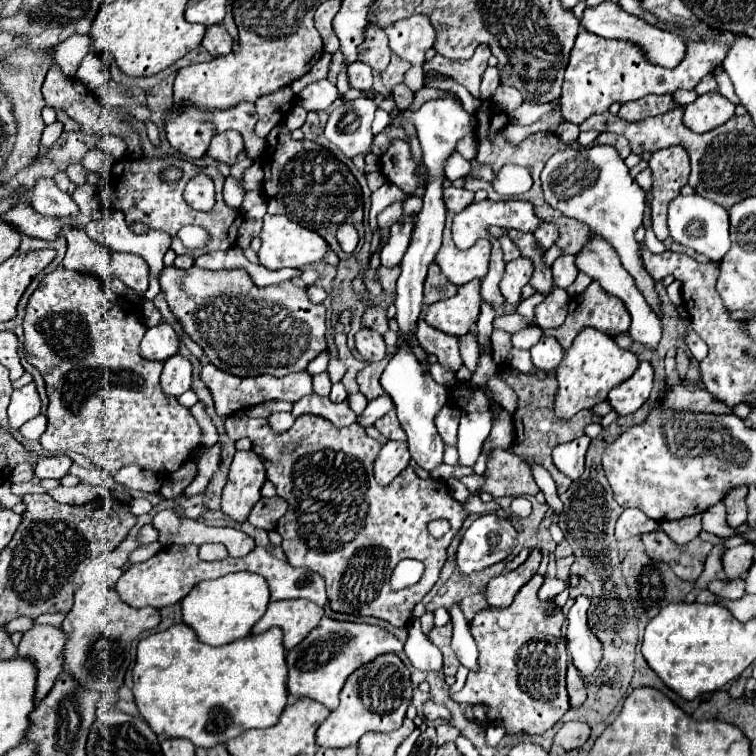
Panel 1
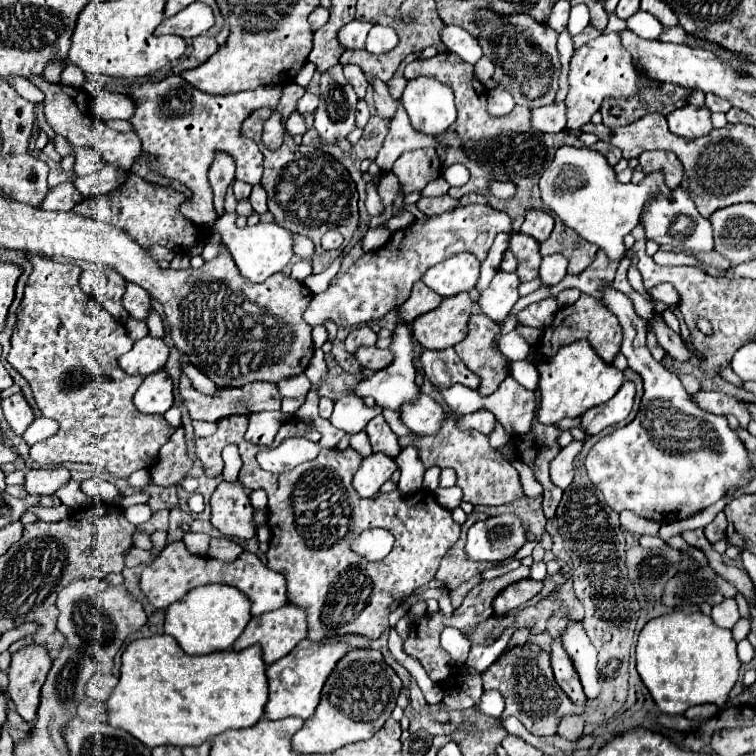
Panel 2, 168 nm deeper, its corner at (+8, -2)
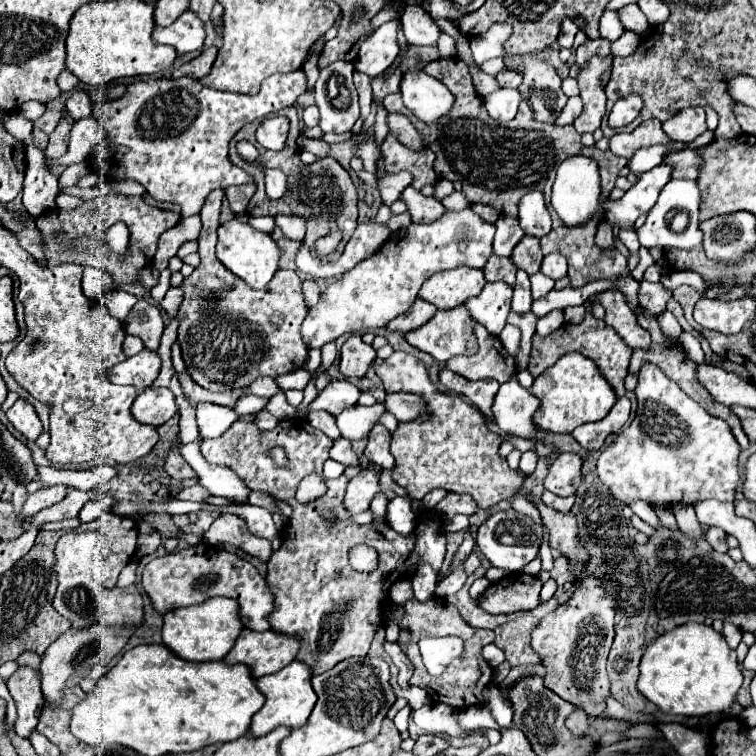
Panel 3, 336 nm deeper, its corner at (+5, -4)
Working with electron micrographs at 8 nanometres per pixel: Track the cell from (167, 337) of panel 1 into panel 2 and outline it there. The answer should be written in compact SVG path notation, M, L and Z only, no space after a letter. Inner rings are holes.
M146 335L144 339L136 341L128 353L124 353L118 359L118 365L128 375L148 377L148 375L152 375L164 367L168 353L170 353L170 349L162 339L154 339L154 337Z

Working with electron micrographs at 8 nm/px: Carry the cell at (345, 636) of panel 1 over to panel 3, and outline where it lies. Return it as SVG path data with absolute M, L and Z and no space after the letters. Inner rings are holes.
M297 659L291 661L289 665L285 665L281 671L265 675L263 679L257 679L259 691L265 695L267 701L255 713L255 719L251 721L251 735L253 737L267 735L269 731L273 731L279 725L287 725L291 729L303 727L307 723L313 707L315 707L315 701L317 701L317 695L313 691L311 679L313 679L313 669L307 663L301 663Z

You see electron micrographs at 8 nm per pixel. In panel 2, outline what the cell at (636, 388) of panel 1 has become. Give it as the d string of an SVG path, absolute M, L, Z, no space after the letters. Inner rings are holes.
M626 381L608 403L598 405L598 407L590 409L588 413L584 413L582 415L582 429L586 431L586 437L598 435L602 429L624 421L628 417L628 413L632 411L634 393L636 393L634 383Z

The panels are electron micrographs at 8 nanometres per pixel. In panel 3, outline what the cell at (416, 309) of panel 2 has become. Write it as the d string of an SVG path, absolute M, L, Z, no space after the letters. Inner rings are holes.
M417 299L407 313L395 317L387 327L393 329L393 331L407 333L407 331L413 331L413 329L425 325L435 315L435 311L437 311L437 307L433 303L427 303L423 299Z

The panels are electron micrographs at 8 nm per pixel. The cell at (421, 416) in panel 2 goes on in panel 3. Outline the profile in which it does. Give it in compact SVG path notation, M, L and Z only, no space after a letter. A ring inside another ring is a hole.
M389 393L385 407L397 417L397 421L415 421L421 417L425 401L415 393Z

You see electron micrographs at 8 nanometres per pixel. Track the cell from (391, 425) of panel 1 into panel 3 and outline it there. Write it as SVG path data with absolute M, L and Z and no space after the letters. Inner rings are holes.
M377 423L367 439L367 447L365 447L365 457L379 465L381 469L393 469L395 465L395 459L391 457L391 451L389 451L389 445L391 445L391 433L381 425Z

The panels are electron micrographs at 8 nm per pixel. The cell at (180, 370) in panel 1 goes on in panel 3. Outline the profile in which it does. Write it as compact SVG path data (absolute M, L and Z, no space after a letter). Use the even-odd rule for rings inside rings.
M147 387L145 391L139 393L135 399L131 413L137 421L149 423L149 425L163 425L167 419L171 419L177 411L175 397L171 389L167 387Z

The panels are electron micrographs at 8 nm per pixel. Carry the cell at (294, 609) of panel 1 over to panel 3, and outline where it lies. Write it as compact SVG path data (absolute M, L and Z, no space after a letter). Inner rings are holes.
M243 629L235 647L223 661L229 665L245 663L253 671L253 677L263 677L291 663L297 657L299 649L301 645L295 635L285 635L271 629L263 633Z

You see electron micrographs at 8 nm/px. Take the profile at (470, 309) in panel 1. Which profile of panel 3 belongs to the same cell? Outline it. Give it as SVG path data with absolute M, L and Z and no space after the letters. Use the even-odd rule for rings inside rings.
M459 305L455 309L437 311L427 325L405 333L405 339L409 345L445 363L455 355L473 355L477 351L473 323L467 307Z

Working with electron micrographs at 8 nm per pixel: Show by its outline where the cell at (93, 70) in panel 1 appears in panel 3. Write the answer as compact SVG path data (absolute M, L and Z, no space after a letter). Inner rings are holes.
M63 71L63 75L59 75L57 83L59 83L61 91L73 91L79 85L79 79L75 79L75 75L71 71Z

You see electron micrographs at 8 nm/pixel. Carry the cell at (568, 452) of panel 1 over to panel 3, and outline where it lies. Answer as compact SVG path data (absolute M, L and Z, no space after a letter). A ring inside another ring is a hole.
M561 453L549 467L549 473L545 477L545 489L561 497L575 495L581 483L581 463L583 461L577 453Z

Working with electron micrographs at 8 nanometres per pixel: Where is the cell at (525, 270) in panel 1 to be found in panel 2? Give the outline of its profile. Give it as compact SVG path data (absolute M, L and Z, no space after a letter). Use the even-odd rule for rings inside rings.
M498 271L492 279L492 283L480 291L476 305L478 309L488 315L492 321L496 323L504 323L506 315L510 313L510 309L514 307L514 303L518 301L518 275L516 273L504 273Z

